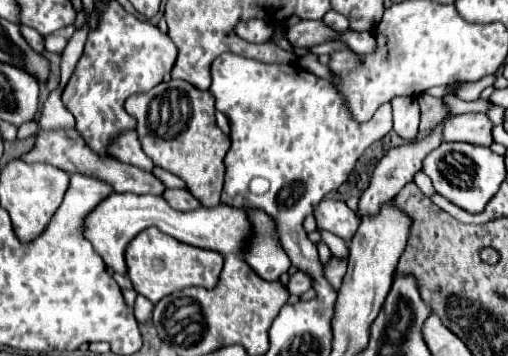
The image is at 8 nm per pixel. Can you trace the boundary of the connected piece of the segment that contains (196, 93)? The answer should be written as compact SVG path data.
M171 79L169 83L159 83L147 93L133 95L125 101L125 111L137 121L137 135L141 141L141 149L145 155L155 163L155 167L161 167L179 179L185 181L187 191L205 207L217 207L221 189L223 189L223 175L225 175L225 165L223 157L229 149L229 137L221 133L221 129L215 123L215 99L209 91L201 91L193 87L187 81L177 81Z

